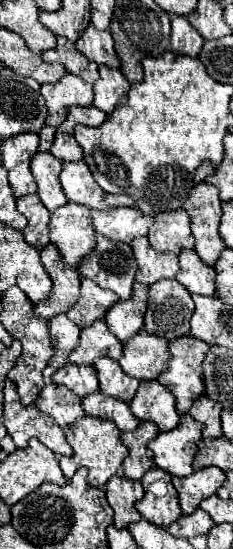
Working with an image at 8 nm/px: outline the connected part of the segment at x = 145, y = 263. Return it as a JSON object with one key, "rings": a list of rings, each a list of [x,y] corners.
{"rings":[[[137,237],[137,241],[131,241],[133,255],[137,261],[137,281],[151,285],[159,279],[171,279],[179,271],[179,259],[173,253],[157,253],[147,237]]]}

